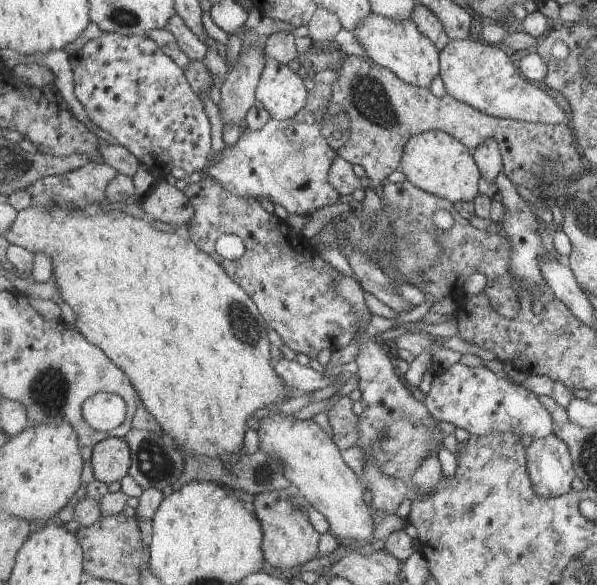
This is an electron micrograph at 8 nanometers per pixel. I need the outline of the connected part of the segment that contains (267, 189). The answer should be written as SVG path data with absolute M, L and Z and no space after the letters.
M269 119L269 122L259 130L247 132L244 129L236 143L226 145L225 148L213 156L211 163L205 174L216 179L225 190L231 191L246 199L269 200L272 204L282 206L291 214L308 216L311 212L331 206L339 198L337 190L331 184L330 174L334 160L338 156L335 141L321 134L322 120L317 123L302 123L295 119L280 121L279 119Z

